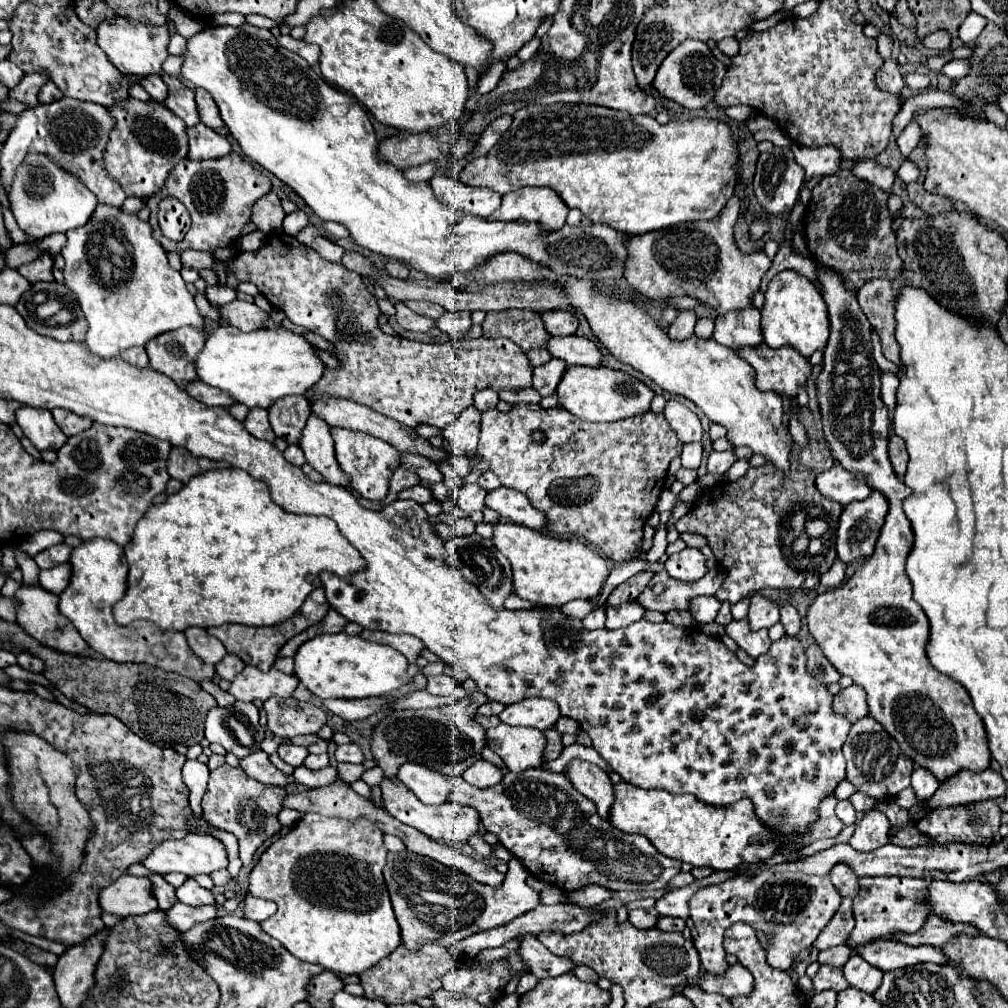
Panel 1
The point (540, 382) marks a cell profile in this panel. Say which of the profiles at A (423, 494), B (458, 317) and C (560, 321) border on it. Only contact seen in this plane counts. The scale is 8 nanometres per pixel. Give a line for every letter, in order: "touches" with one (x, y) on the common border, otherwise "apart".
A: apart
B: apart
C: apart

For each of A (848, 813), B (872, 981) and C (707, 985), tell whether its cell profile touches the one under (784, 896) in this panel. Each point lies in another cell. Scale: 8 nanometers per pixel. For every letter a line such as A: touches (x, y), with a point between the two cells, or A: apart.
A: apart
B: apart
C: touches (717, 975)

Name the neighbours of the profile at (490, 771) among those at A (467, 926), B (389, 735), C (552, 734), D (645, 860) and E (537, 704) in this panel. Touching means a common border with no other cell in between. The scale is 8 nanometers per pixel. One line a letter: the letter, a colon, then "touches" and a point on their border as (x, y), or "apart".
A: apart
B: touches (472, 764)
C: apart
D: touches (479, 786)
E: apart

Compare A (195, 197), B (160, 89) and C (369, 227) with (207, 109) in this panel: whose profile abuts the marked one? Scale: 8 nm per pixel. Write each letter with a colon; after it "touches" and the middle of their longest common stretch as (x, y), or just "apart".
A: apart
B: apart
C: touches (214, 102)

